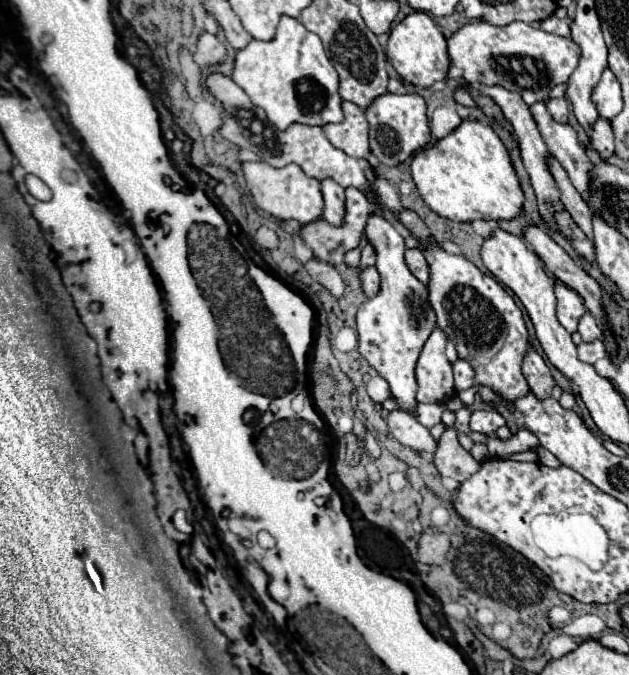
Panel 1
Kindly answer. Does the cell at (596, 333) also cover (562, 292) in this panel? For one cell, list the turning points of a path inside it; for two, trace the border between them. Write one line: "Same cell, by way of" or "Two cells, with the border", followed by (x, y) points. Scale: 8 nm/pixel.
Two cells, with the border (577, 332), (578, 323), (587, 312)

